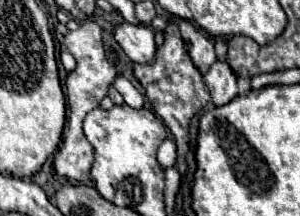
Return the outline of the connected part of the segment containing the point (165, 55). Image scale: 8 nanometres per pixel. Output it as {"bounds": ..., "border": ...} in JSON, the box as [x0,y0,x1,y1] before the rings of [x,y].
{"bounds":[133,23,209,173],"border":[[[167,23],[165,27],[165,41],[163,45],[157,47],[155,51],[155,61],[151,63],[133,63],[133,73],[137,77],[137,81],[141,83],[141,87],[145,89],[145,95],[149,97],[155,113],[165,121],[165,125],[171,129],[171,133],[175,135],[175,143],[177,143],[177,169],[183,173],[185,171],[185,153],[189,149],[187,141],[187,131],[189,131],[189,121],[191,117],[201,111],[209,101],[209,89],[203,81],[203,75],[199,73],[199,69],[193,65],[191,57],[189,57],[189,45],[183,41],[179,27],[175,23]]]}

